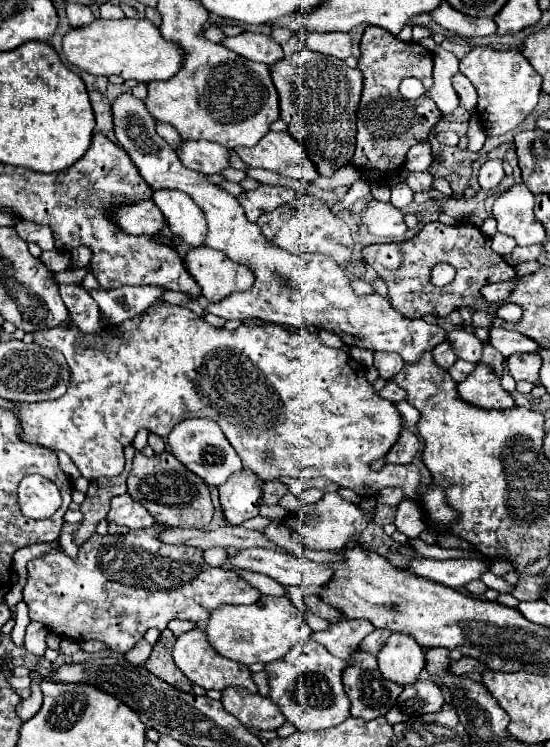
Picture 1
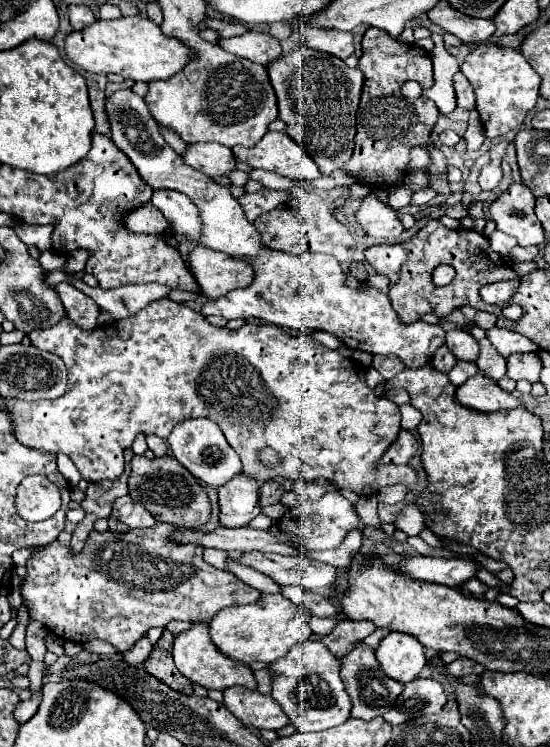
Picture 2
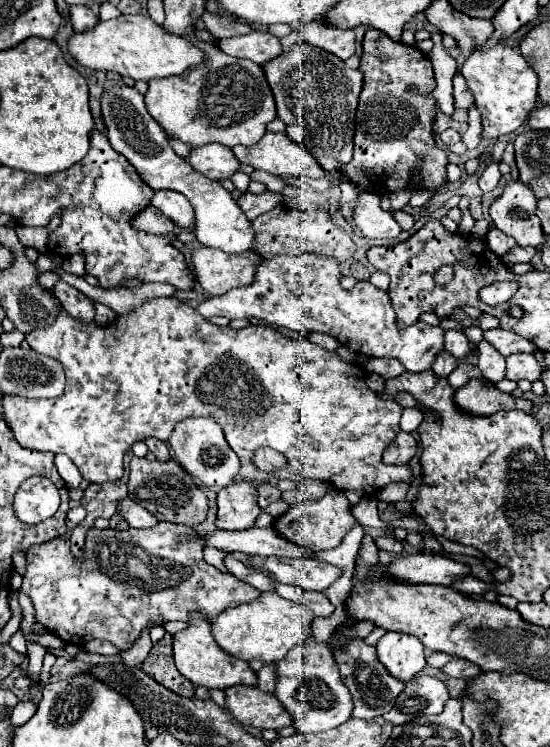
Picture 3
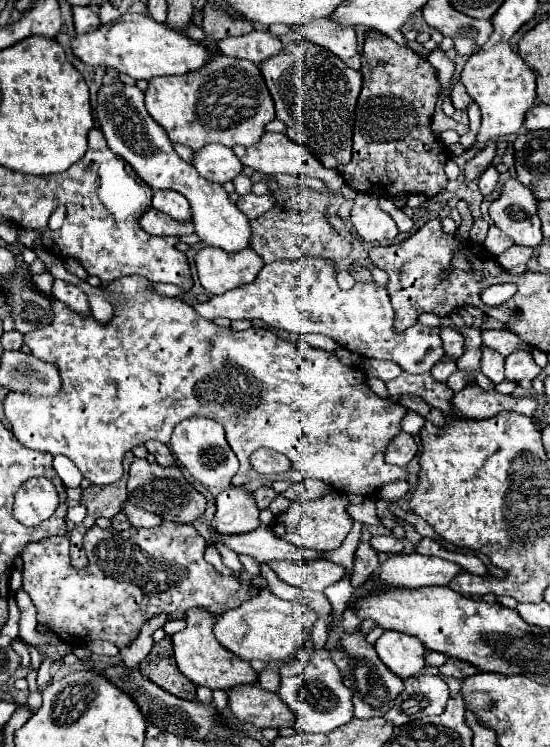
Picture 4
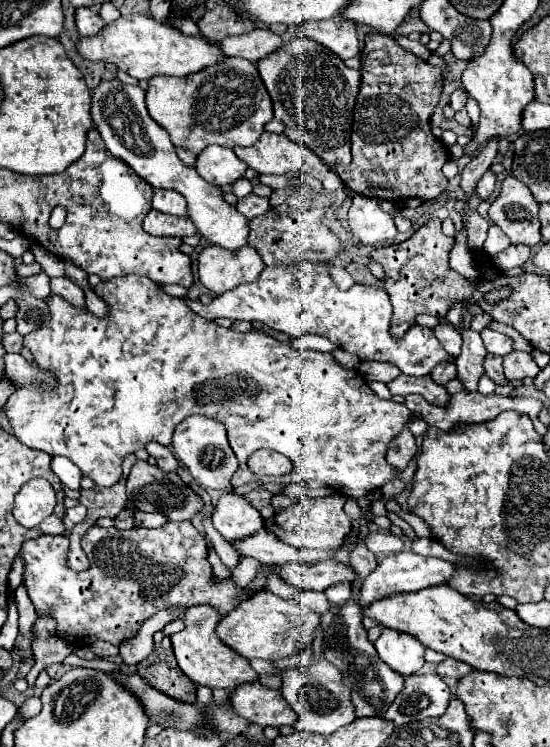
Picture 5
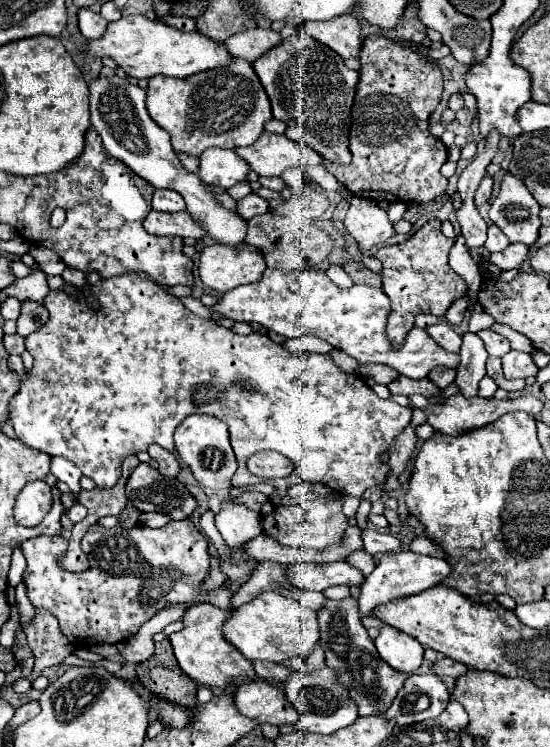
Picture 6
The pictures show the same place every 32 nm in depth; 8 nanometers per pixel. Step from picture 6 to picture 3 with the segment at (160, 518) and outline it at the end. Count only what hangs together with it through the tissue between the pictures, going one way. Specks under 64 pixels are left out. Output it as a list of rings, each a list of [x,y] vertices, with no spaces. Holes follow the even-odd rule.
[[[130,498],[120,500],[118,512],[126,518],[126,522],[128,522],[132,528],[152,528],[152,526],[158,524],[156,516],[152,516],[148,510],[144,510],[140,504],[132,502]]]

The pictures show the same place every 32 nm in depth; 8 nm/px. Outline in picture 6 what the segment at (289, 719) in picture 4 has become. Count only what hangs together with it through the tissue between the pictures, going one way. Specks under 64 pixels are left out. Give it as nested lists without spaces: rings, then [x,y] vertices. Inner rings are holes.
[[[256,680],[244,682],[240,690],[234,694],[234,702],[238,710],[256,720],[258,724],[294,724],[298,720],[298,712],[288,704],[284,690],[272,682]]]

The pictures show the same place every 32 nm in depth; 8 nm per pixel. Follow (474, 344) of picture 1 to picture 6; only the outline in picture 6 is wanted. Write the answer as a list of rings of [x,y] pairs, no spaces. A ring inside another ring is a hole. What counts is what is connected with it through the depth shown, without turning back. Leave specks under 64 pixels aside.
[[[440,320],[438,324],[428,326],[426,332],[428,332],[428,336],[432,336],[432,340],[436,340],[436,342],[438,342],[442,348],[446,348],[448,352],[458,352],[458,350],[460,350],[462,336],[456,334],[448,322]]]

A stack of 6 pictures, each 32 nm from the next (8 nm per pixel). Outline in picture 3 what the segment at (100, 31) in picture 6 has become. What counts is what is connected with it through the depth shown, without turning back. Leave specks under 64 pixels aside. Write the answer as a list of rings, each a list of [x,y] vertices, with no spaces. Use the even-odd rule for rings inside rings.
[[[70,6],[70,14],[72,14],[72,26],[74,26],[74,32],[86,32],[88,28],[94,28],[100,20],[98,16],[90,10],[90,8],[84,8],[84,6]]]

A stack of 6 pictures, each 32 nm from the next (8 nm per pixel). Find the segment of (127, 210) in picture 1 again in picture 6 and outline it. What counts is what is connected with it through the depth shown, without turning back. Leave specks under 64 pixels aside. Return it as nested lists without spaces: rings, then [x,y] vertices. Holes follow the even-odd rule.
[[[152,210],[144,220],[144,228],[156,236],[180,236],[180,238],[206,236],[206,232],[202,228],[198,228],[196,220],[192,220],[186,210],[176,212],[176,214]]]

